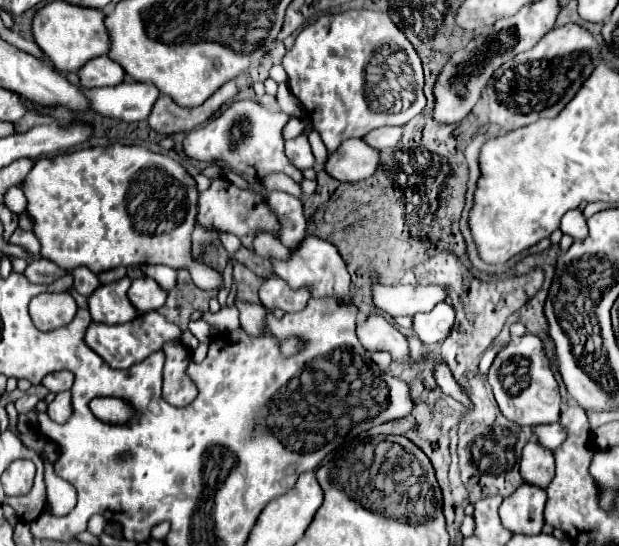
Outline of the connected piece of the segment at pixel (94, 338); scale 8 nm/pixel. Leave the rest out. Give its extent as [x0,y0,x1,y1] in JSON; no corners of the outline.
[84,311,182,369]

